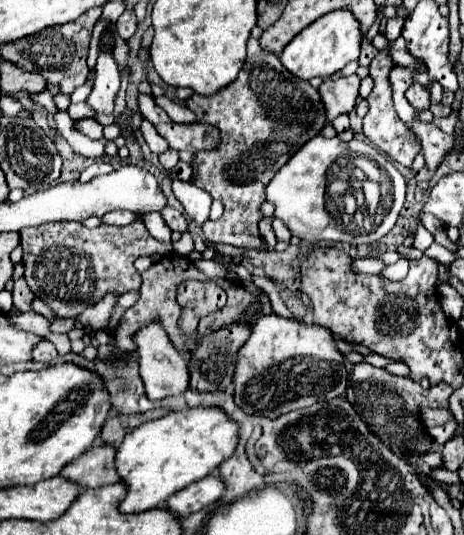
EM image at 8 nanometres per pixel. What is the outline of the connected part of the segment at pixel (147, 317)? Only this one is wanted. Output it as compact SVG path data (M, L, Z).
M174 253L162 257L158 263L154 263L150 269L146 269L146 271L142 273L140 299L136 301L134 307L130 307L130 309L122 315L122 319L120 319L120 323L118 323L118 329L114 331L114 339L116 339L116 343L118 343L118 347L120 347L122 351L134 351L132 335L134 335L140 327L148 325L148 323L154 321L154 319L160 319L160 321L162 321L164 329L166 329L168 335L170 335L170 341L174 343L174 347L176 347L180 353L186 353L186 351L194 349L196 337L186 337L186 335L182 335L182 333L178 331L178 327L176 327L176 321L178 321L178 317L180 317L180 313L182 313L182 309L180 309L180 305L178 305L178 301L176 301L176 292L178 285L182 283L182 277L188 277L188 273L192 273L192 275L198 279L198 269L194 267L194 263L182 259L182 257L174 255Z

